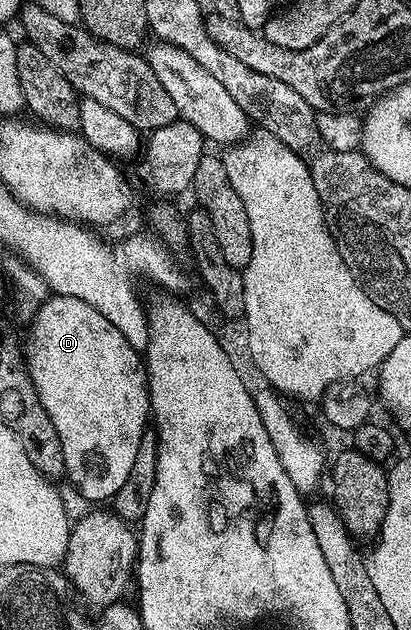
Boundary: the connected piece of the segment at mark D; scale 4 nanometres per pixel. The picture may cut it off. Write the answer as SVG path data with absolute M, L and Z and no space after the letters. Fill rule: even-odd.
M53 294L45 299L40 306L36 307L33 323L29 326L29 339L24 339L23 353L25 355L25 364L29 367L29 375L35 384L35 392L47 408L47 416L51 416L51 424L55 424L55 432L59 432L59 444L63 444L63 460L65 461L65 478L73 481L73 486L86 498L89 504L108 503L123 488L127 481L127 476L131 476L131 464L135 464L135 452L139 452L141 437L147 432L147 423L151 418L149 409L149 384L145 376L145 363L138 347L131 345L127 336L107 320L103 310L96 310L91 304L87 304L82 298L75 296L63 296L62 294Z

